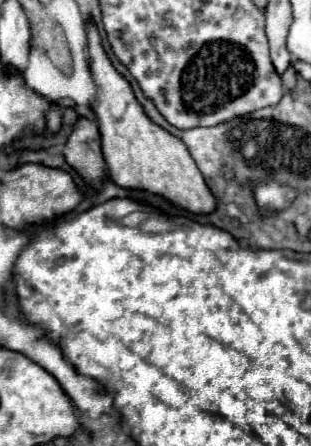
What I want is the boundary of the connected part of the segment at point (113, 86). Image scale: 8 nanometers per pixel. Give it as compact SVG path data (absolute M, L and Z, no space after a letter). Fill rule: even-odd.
M89 25L87 39L89 39L89 69L97 85L97 103L93 111L97 115L103 157L107 161L111 181L123 189L137 189L161 195L165 201L193 215L213 213L215 197L211 197L211 191L207 189L207 183L203 181L203 175L199 173L183 141L179 141L165 129L157 127L143 113L143 107L133 97L129 83L113 69L111 61L107 59L95 25Z

